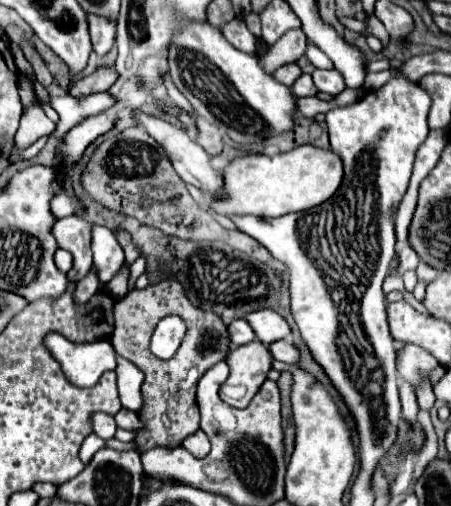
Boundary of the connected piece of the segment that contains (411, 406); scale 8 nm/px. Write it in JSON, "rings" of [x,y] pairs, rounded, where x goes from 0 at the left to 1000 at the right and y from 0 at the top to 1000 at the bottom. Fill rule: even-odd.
{"rings":[[[889,755],[885,775],[889,775],[894,826],[898,826],[902,838],[916,842],[916,838],[925,838],[925,814],[929,814],[929,802],[925,802],[925,791],[920,791],[920,775],[916,775],[916,767],[902,755]]]}

